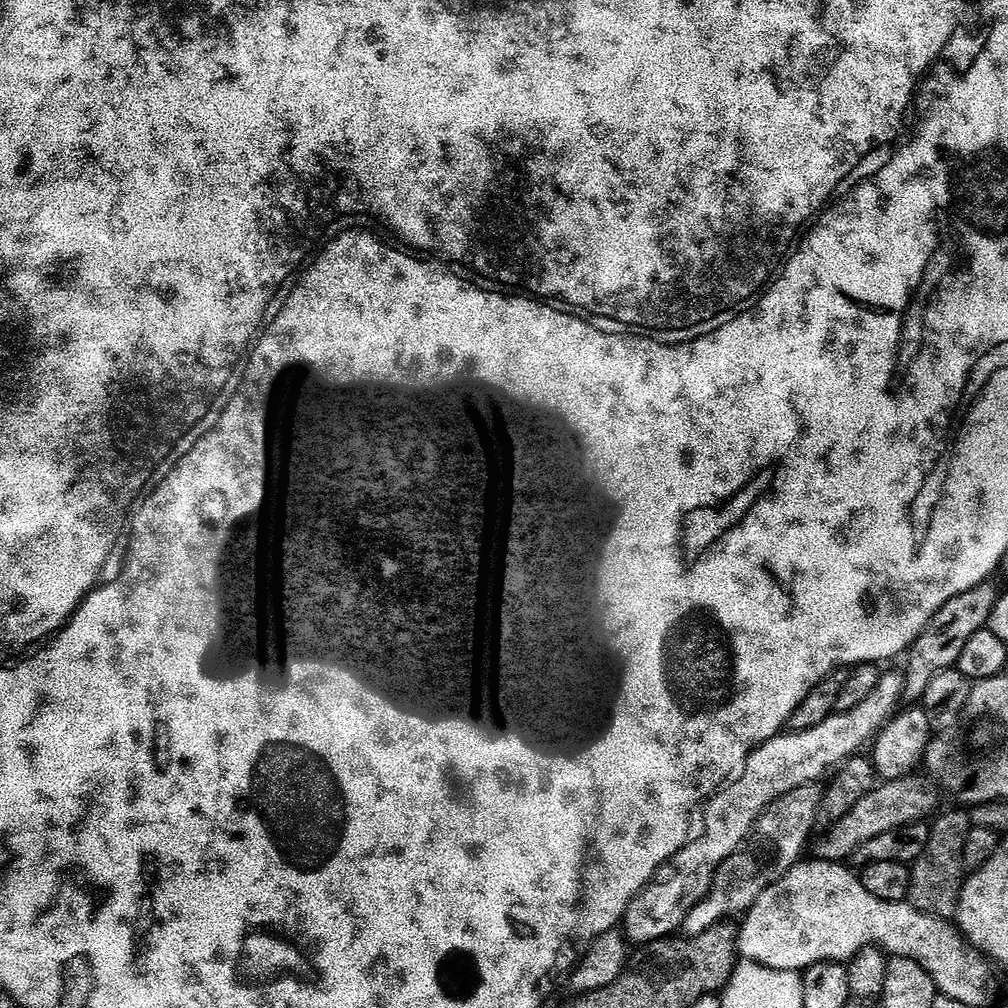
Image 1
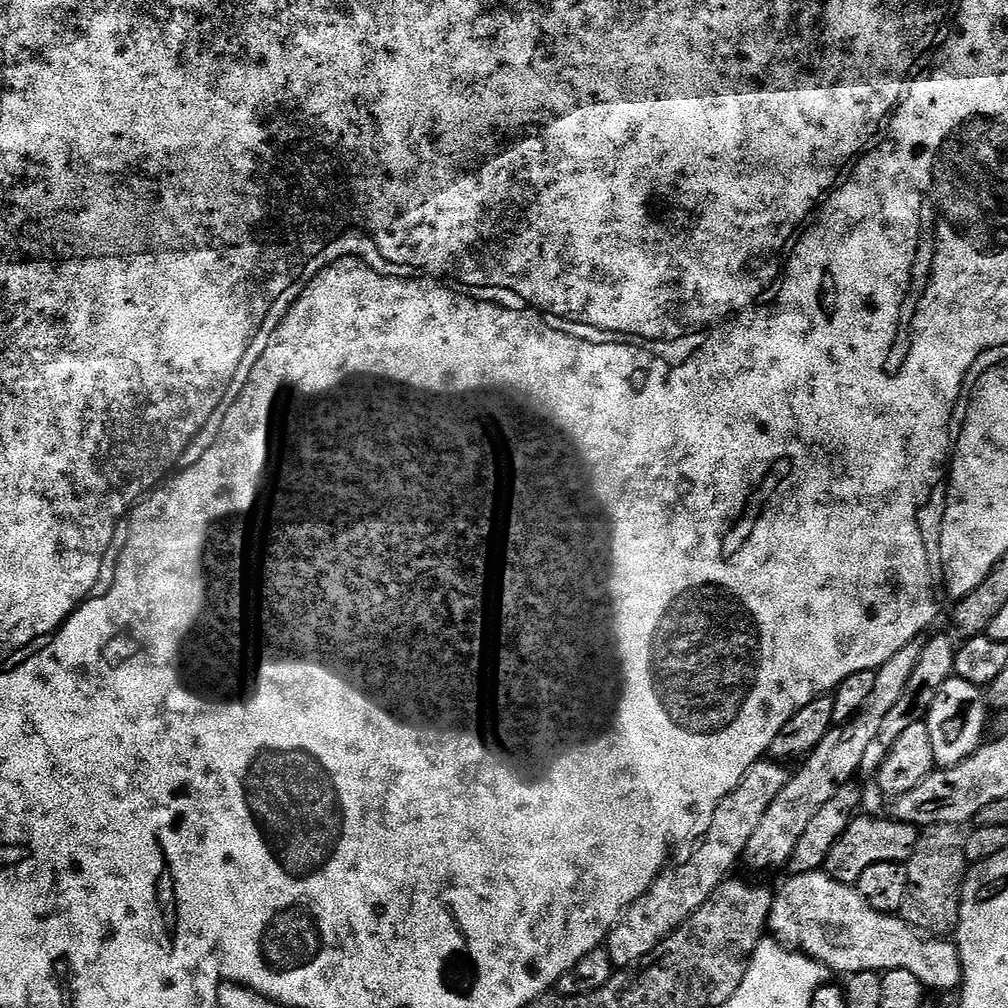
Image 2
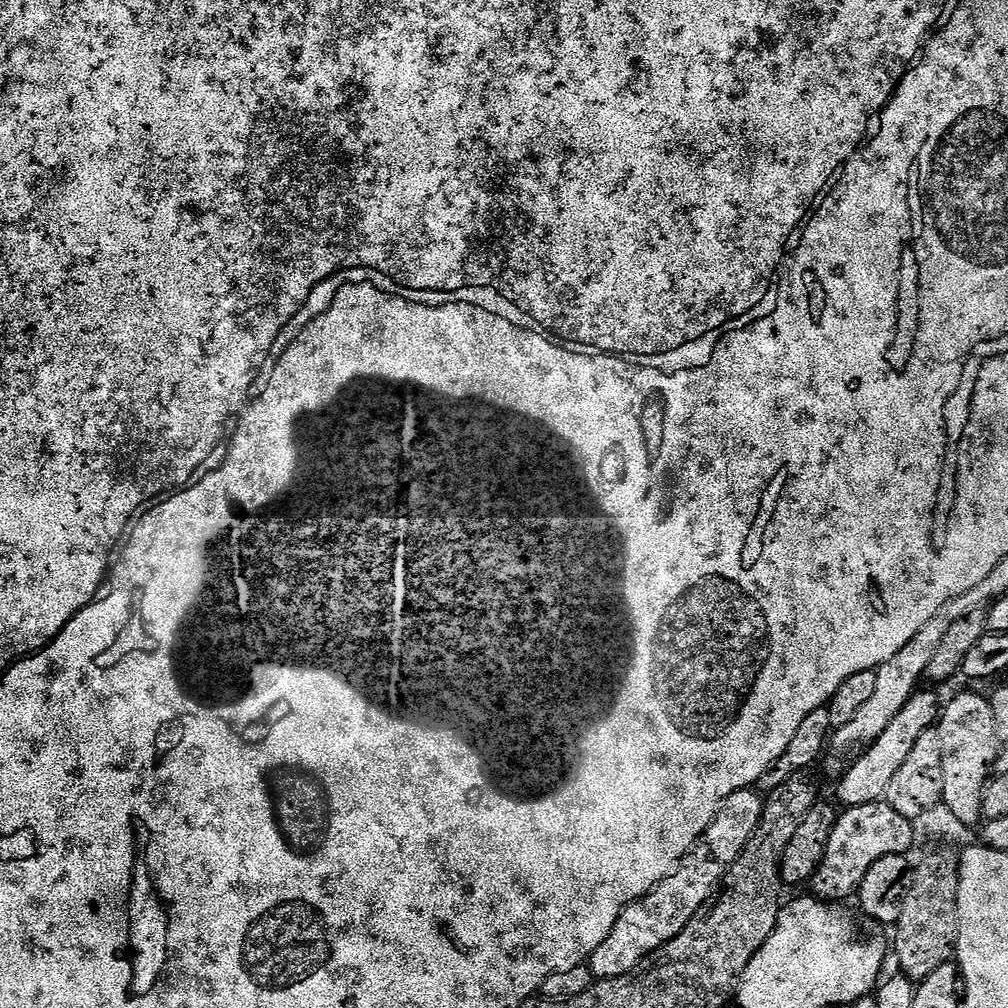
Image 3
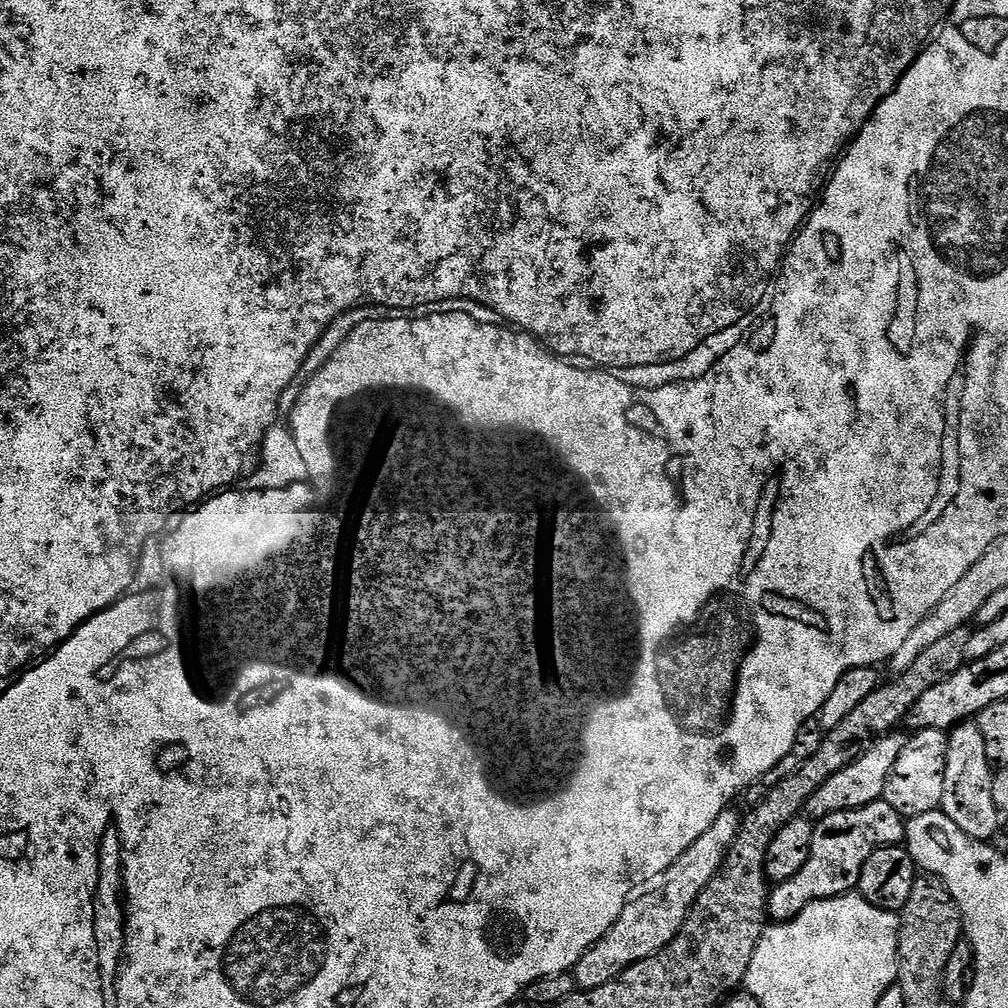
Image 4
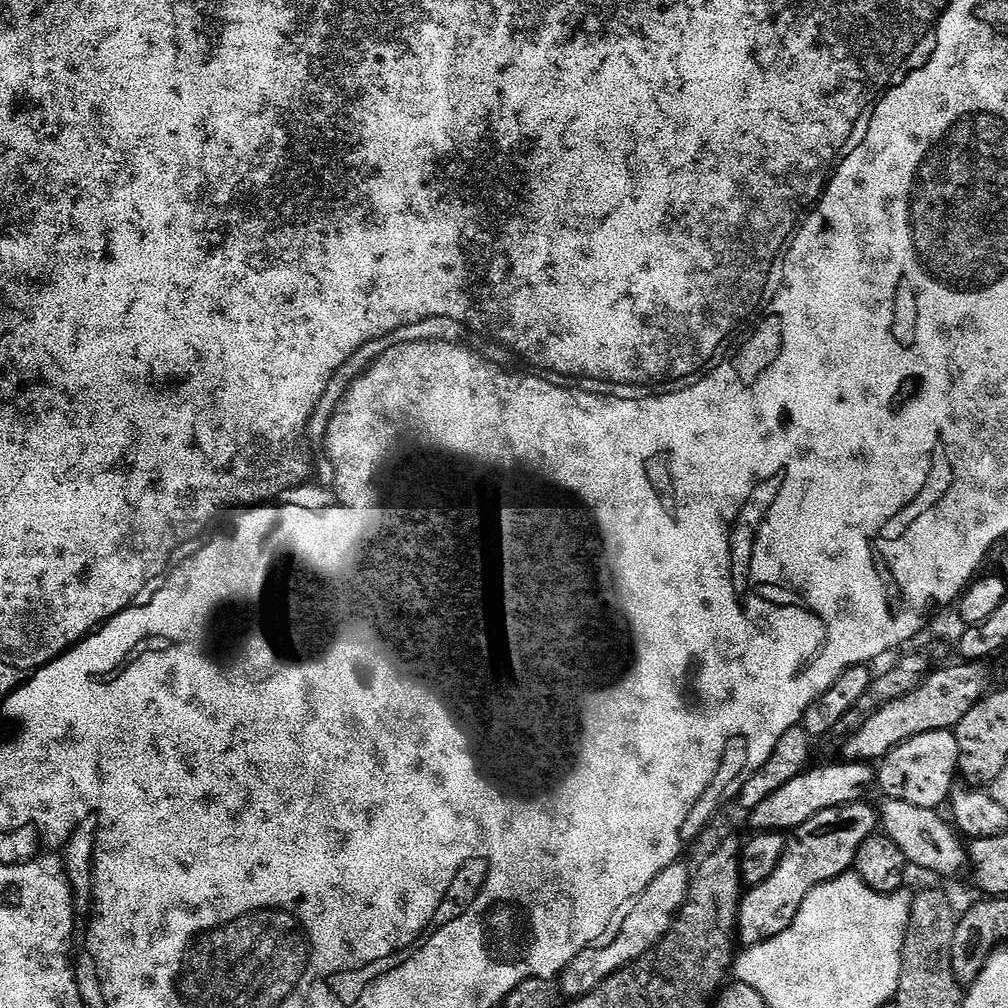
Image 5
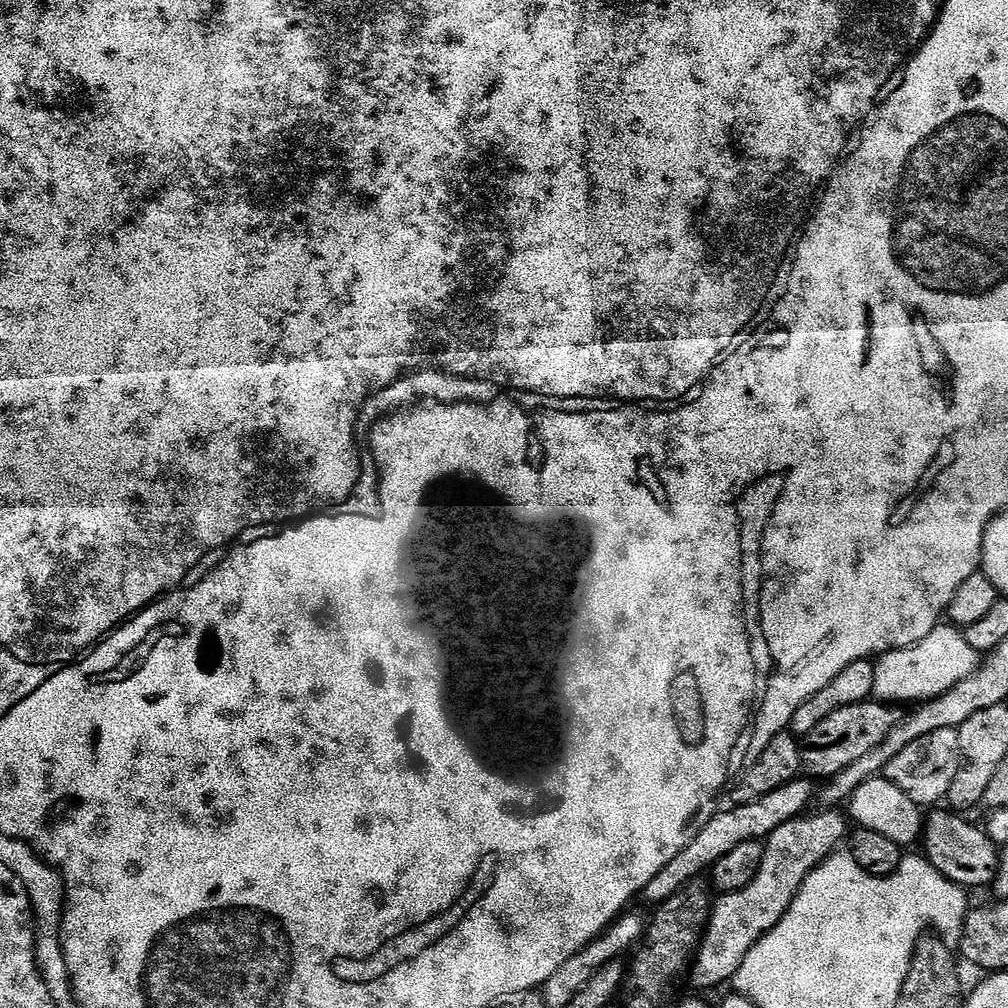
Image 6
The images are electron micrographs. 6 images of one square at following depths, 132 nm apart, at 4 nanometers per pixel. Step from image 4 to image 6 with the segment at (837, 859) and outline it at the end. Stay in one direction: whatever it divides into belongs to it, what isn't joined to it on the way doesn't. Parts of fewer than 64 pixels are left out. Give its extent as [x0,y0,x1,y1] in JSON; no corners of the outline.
[690,810,849,988]

